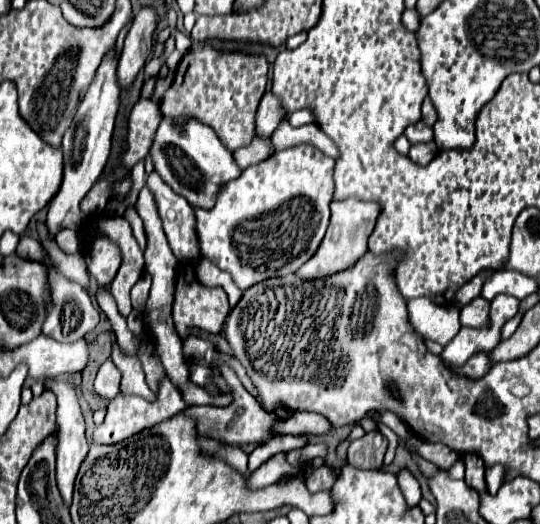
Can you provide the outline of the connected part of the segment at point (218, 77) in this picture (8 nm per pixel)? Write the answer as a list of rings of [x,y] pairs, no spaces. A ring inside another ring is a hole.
[[[191,47],[175,69],[171,87],[161,99],[161,113],[169,117],[193,115],[223,135],[229,151],[245,147],[255,137],[255,109],[267,85],[267,59],[251,55],[219,53],[211,47]]]

